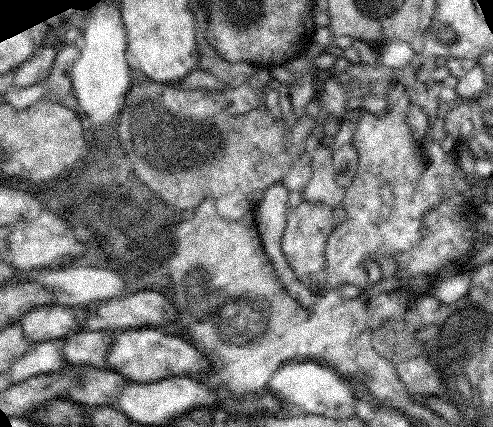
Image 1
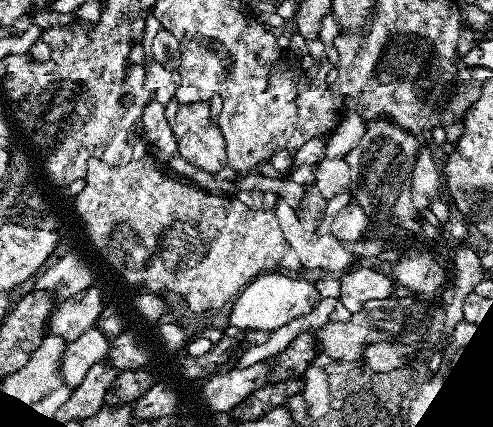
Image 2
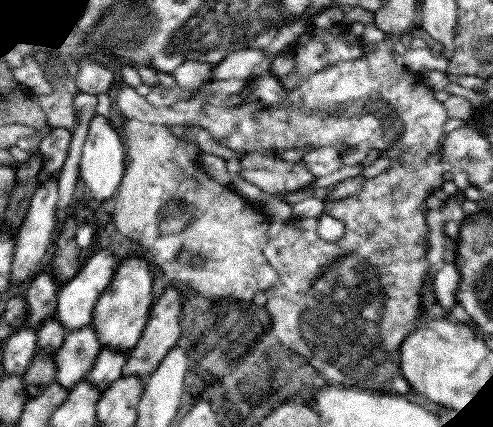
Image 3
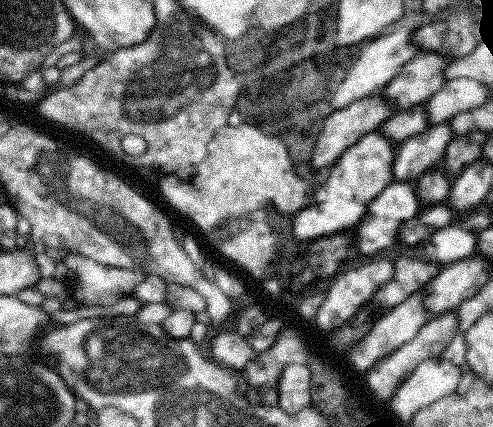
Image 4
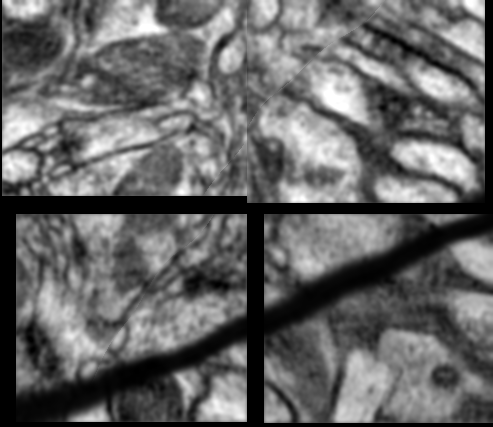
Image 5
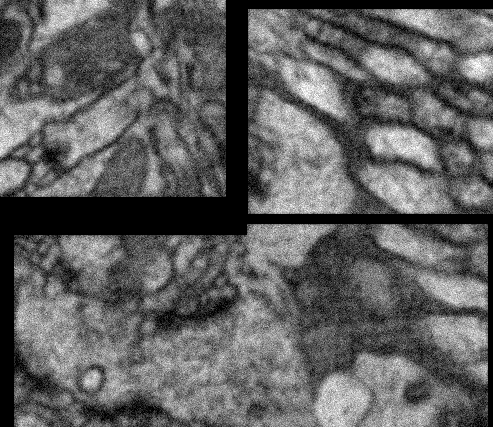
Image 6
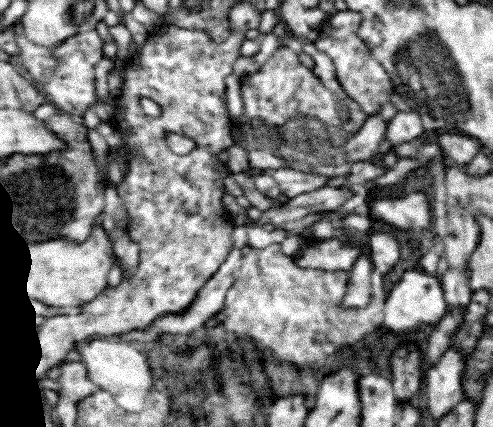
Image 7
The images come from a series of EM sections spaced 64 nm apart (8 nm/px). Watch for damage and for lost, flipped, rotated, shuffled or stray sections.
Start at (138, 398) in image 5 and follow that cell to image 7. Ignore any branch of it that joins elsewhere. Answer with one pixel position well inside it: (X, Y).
(64, 194)

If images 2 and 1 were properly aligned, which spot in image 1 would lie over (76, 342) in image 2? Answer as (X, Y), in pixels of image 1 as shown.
(30, 346)

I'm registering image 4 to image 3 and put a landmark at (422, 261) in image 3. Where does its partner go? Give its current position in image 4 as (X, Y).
(79, 82)

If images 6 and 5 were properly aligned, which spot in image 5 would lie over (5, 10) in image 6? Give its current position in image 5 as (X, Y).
(50, 12)

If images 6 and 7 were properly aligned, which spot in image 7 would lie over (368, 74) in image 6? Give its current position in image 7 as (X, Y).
(439, 349)

